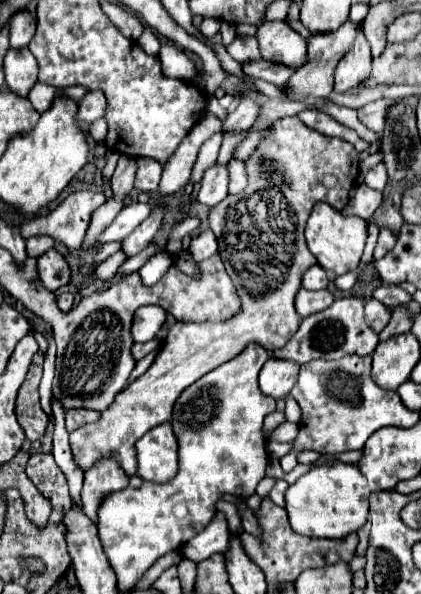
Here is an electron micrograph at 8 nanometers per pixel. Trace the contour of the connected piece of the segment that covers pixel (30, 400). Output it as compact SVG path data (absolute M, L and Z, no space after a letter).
M38 351L30 363L30 371L22 387L18 389L18 397L16 397L16 417L30 441L38 441L48 425L48 415L42 411L40 395L38 395L38 385L42 379L42 363L44 363L44 355Z

